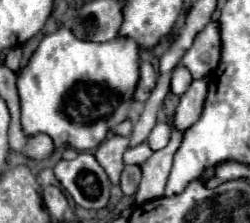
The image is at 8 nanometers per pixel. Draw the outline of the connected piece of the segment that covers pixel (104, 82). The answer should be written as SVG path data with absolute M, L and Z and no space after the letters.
M60 27L58 31L46 35L46 37L40 41L40 45L38 45L38 49L32 53L28 65L26 65L24 69L20 69L20 75L18 75L16 85L18 85L20 109L22 109L22 129L24 129L26 137L34 137L34 135L38 135L38 133L46 133L46 135L54 141L54 147L56 147L56 149L60 149L60 147L74 147L74 149L78 149L78 151L94 149L94 147L98 147L98 145L104 141L106 133L108 133L114 125L122 123L122 121L128 117L128 109L130 109L132 103L134 103L134 101L132 101L132 93L134 93L134 89L136 89L136 83L138 83L138 47L136 47L134 39L116 37L116 39L112 39L112 41L108 41L108 43L86 43L86 41L76 39L70 29Z

